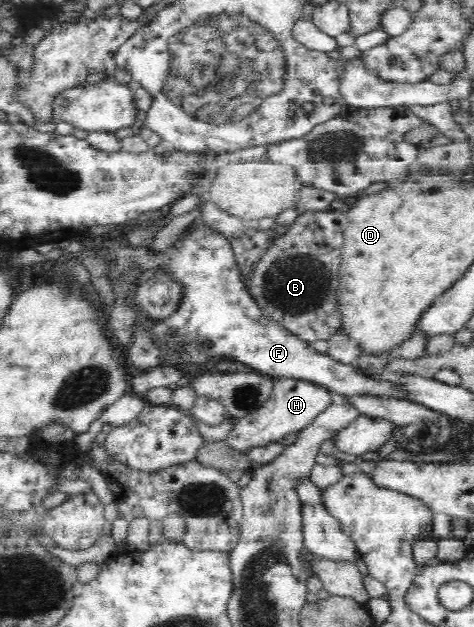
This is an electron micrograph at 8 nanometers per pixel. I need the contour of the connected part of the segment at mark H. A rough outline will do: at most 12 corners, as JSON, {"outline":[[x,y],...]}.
{"outline":[[278,378],[254,413],[232,420],[224,452],[292,439],[330,407],[332,393]]}

